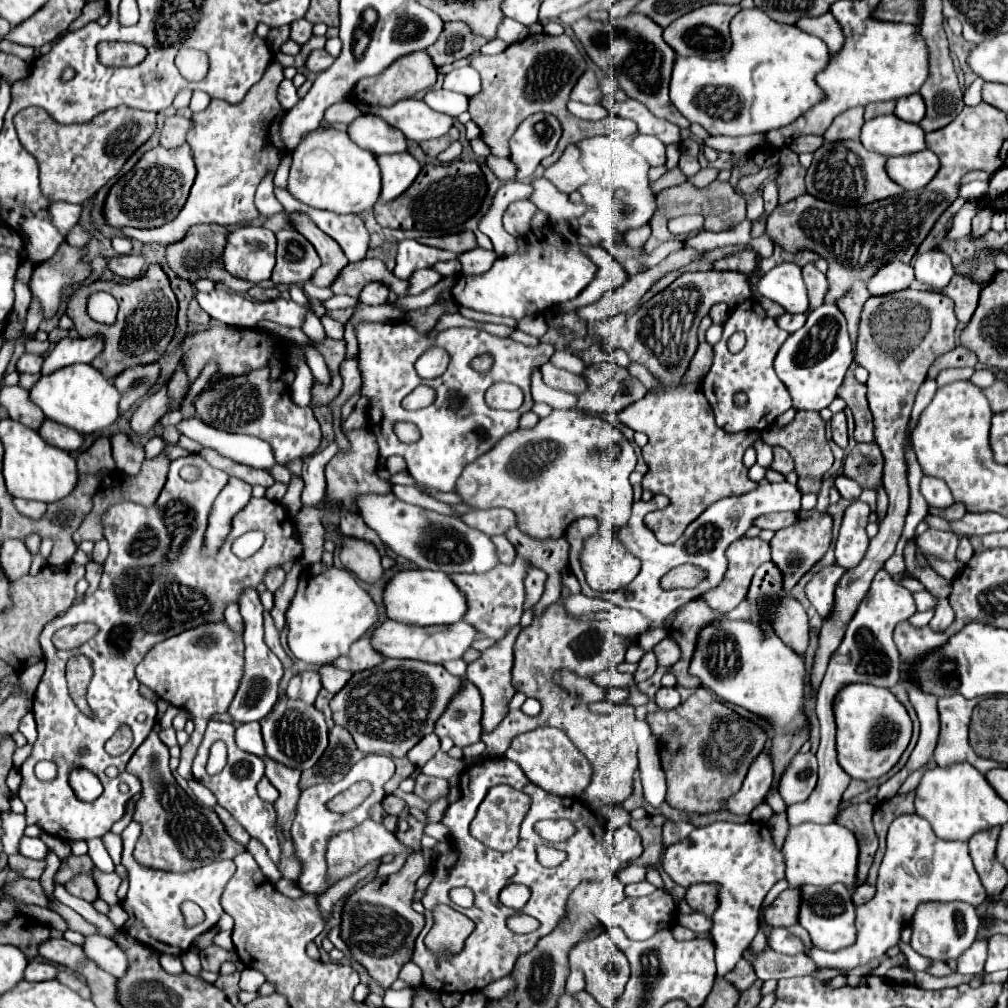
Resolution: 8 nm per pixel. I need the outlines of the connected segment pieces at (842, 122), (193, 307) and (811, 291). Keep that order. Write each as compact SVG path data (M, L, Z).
M863 108L847 110L843 116L833 120L833 126L825 132L825 142L837 142L837 140L853 140L859 138L863 126Z
M195 300L189 302L189 310L187 310L187 320L199 326L207 326L209 324L209 316L199 308L199 304Z
M813 264L803 266L803 280L807 284L807 294L809 294L809 306L817 308L823 304L825 290L827 290L827 278L823 272L819 272Z

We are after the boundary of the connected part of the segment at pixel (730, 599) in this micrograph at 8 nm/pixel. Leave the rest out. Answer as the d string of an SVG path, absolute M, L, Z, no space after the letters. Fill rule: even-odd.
M743 536L727 548L727 560L729 570L725 574L725 582L721 582L717 590L703 594L705 602L709 602L709 606L719 610L721 614L731 612L741 600L745 600L755 570L759 568L759 564L771 560L771 544L767 540L761 540L759 536Z

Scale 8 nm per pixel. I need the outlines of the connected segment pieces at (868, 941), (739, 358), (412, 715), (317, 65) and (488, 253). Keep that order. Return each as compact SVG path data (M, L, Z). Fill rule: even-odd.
M905 814L899 816L891 826L889 826L889 834L887 834L887 852L885 858L881 862L879 868L879 878L877 878L877 892L875 896L857 908L857 942L853 946L849 946L849 950L839 950L833 954L823 954L821 948L811 946L809 950L809 958L813 962L817 962L823 968L857 968L857 966L865 966L869 964L873 958L881 958L889 948L899 944L901 938L901 930L911 922L913 910L917 908L919 902L927 902L927 900L941 900L941 902L949 902L949 900L965 900L973 906L983 904L987 898L977 872L973 870L973 862L969 858L969 850L967 850L967 842L951 842L951 840L941 840L933 834L929 822L925 818L921 818L919 814Z
M745 300L743 304L735 306L731 310L729 320L723 324L723 338L719 344L713 346L715 360L701 382L701 390L705 392L709 404L713 406L715 422L725 432L741 432L741 430L765 430L769 428L779 414L783 414L787 408L791 408L791 397L785 390L785 384L779 380L773 368L773 360L781 348L781 344L787 340L789 332L781 330L775 322L775 318L769 318L763 306L757 300ZM733 332L745 332L747 342L745 348L737 354L731 354L727 348L727 340ZM737 390L743 390L749 398L745 408L735 408L733 394Z
M385 660L375 668L353 674L345 688L333 696L333 720L345 726L361 752L377 752L401 758L423 736L435 730L437 720L451 700L465 688L465 678L449 674L439 664L417 660Z
M313 50L313 54L309 56L309 60L307 60L307 64L305 64L305 66L307 66L311 72L319 74L319 72L327 70L333 62L335 62L335 58L333 58L333 56L329 56L325 50Z
M475 248L475 250L469 250L465 254L459 256L459 262L461 262L461 274L485 274L493 262L497 260L497 254L493 250L483 250L483 248Z

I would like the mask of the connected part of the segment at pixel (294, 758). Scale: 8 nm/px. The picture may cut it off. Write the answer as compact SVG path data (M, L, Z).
M289 698L277 700L277 706L273 706L269 716L261 720L261 730L269 758L289 768L311 768L327 748L327 724L323 714L315 706L307 706L303 702L289 702Z

